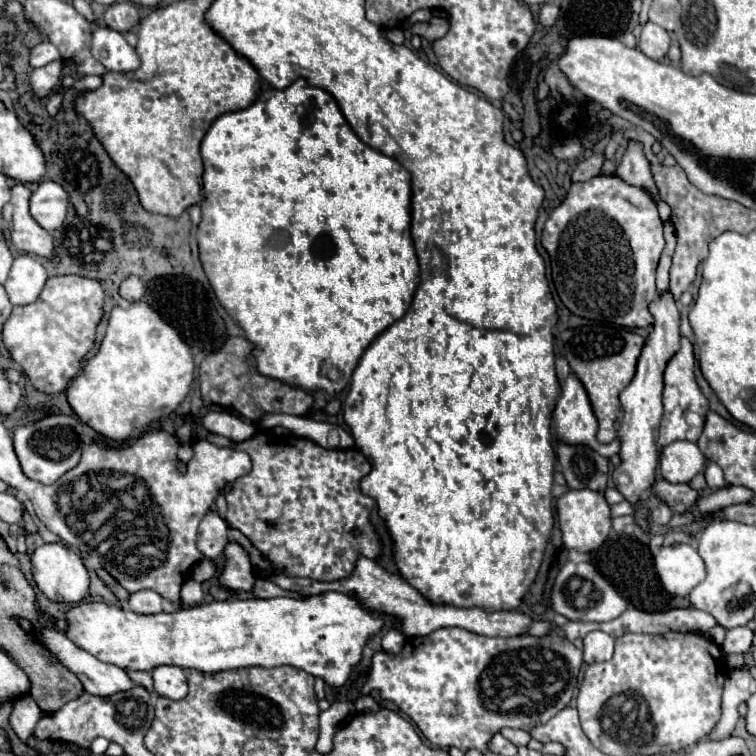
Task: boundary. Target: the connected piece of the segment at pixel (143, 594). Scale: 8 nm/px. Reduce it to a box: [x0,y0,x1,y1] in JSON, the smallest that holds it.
[128,589,162,615]

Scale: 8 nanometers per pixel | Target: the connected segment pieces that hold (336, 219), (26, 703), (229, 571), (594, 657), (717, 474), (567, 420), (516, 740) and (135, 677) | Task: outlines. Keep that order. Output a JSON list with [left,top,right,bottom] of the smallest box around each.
[[198,79,418,395],[10,695,42,741],[218,541,256,591],[584,631,614,661],[704,463,726,489],[552,373,620,457],[500,729,530,745],[126,669,152,693]]

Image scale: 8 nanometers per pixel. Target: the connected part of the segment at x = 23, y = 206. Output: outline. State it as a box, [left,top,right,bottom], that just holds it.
[2,183,54,259]

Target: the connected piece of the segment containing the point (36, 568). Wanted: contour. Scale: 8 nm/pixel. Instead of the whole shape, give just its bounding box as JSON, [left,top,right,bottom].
[32,543,90,603]

